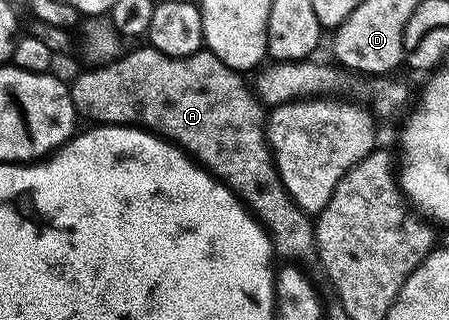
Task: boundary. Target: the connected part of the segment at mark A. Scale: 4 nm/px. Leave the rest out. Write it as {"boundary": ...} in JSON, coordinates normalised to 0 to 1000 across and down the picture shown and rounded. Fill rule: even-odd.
{"boundary":[[[321,141],[310,153],[292,163],[287,156],[276,163],[265,181],[245,194],[243,200],[223,200],[214,209],[194,209],[194,219],[169,247],[167,256],[156,256],[156,281],[160,316],[167,325],[167,344],[178,369],[189,372],[196,366],[196,381],[227,384],[234,391],[287,391],[294,397],[316,397],[392,453],[401,466],[414,472],[419,481],[430,484],[432,500],[441,503],[445,516],[459,522],[468,538],[477,541],[492,566],[506,569],[526,603],[539,616],[541,631],[568,672],[575,688],[592,709],[595,722],[604,731],[604,753],[612,772],[615,794],[630,809],[666,809],[657,803],[695,800],[702,778],[702,706],[695,681],[675,656],[661,647],[661,634],[635,597],[635,584],[626,572],[621,541],[612,531],[612,497],[604,488],[604,459],[595,450],[595,406],[590,400],[590,341],[581,325],[577,306],[550,266],[539,253],[535,231],[526,219],[508,209],[506,200],[483,184],[479,172],[459,153],[445,153],[419,178],[372,175],[341,144]]]}

